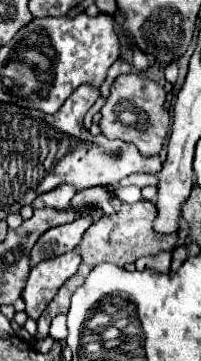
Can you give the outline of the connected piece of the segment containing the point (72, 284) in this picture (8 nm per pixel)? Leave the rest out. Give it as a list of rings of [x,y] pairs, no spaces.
[[[137,201],[133,205],[119,205],[119,211],[115,211],[113,215],[105,215],[99,221],[95,221],[83,235],[77,253],[81,255],[81,267],[77,269],[77,275],[73,275],[73,279],[69,279],[69,283],[65,283],[65,287],[61,287],[61,291],[53,297],[53,301],[49,303],[49,307],[41,313],[41,317],[37,319],[37,335],[35,339],[45,339],[49,335],[49,325],[51,319],[59,313],[67,313],[69,311],[69,299],[73,295],[73,291],[83,285],[85,277],[89,275],[89,271],[99,265],[99,263],[113,263],[113,265],[127,265],[127,263],[135,263],[139,257],[145,255],[157,255],[161,251],[171,251],[175,247],[177,241],[177,233],[171,235],[157,235],[153,231],[153,221],[157,217],[157,209],[153,203],[149,201]]]

